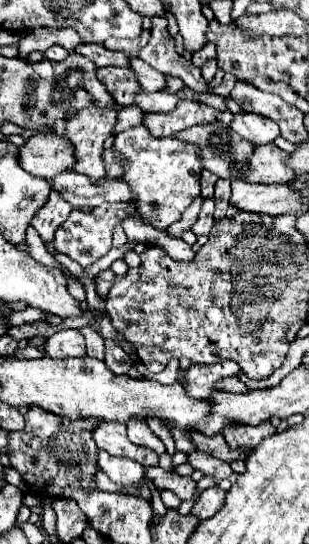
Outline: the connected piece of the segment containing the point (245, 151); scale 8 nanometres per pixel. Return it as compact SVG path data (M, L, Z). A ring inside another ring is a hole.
M224 123L194 125L176 133L174 137L196 145L202 167L222 179L234 179L230 173L230 163L242 163L252 153L252 145L246 139L234 135L234 131Z

